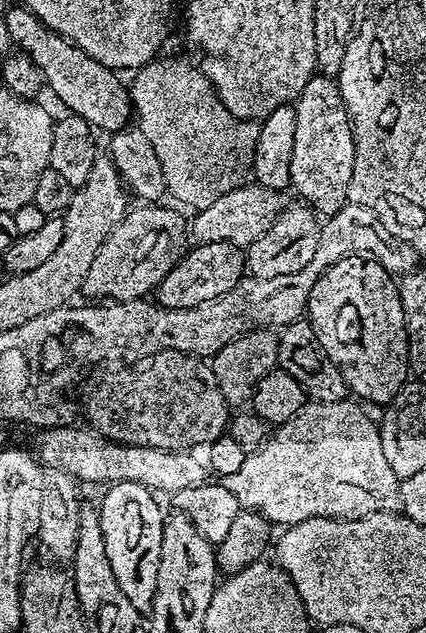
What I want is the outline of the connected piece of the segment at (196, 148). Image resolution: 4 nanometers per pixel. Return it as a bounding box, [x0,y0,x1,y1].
[129,57,253,209]

